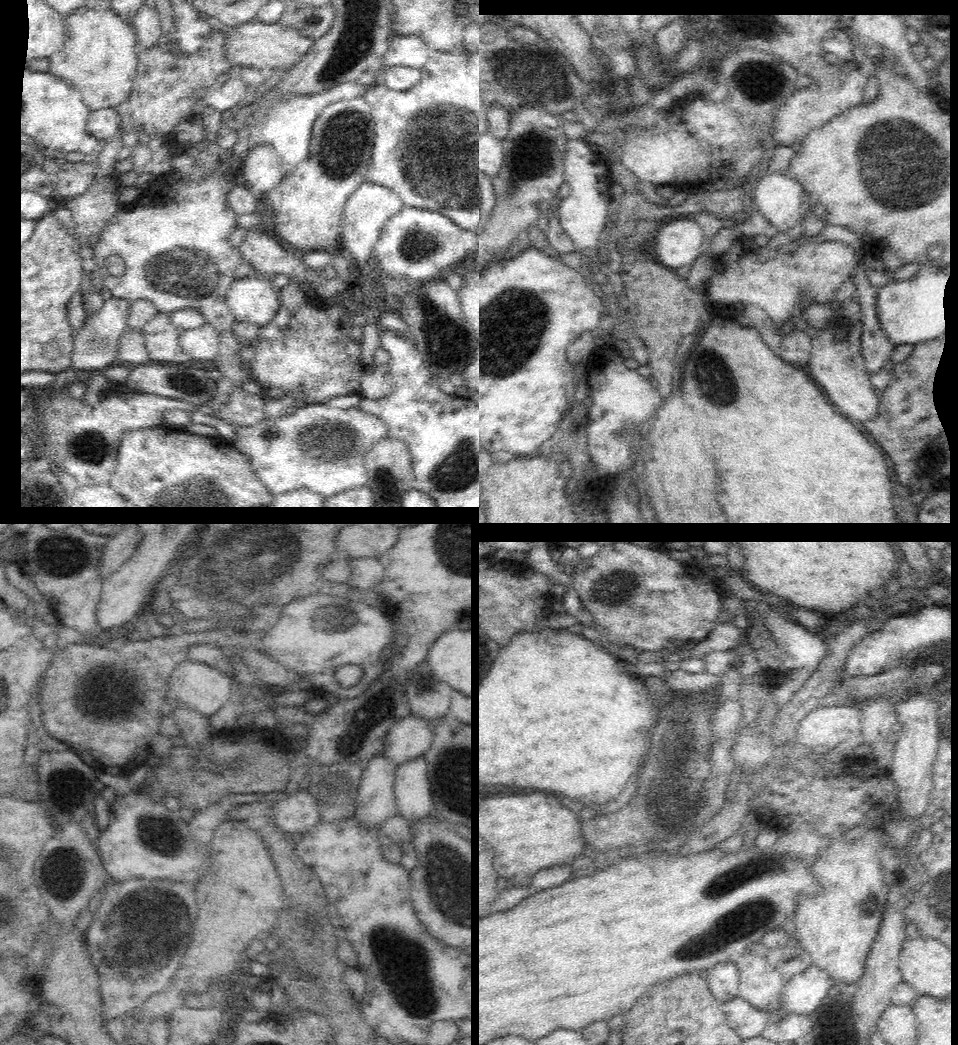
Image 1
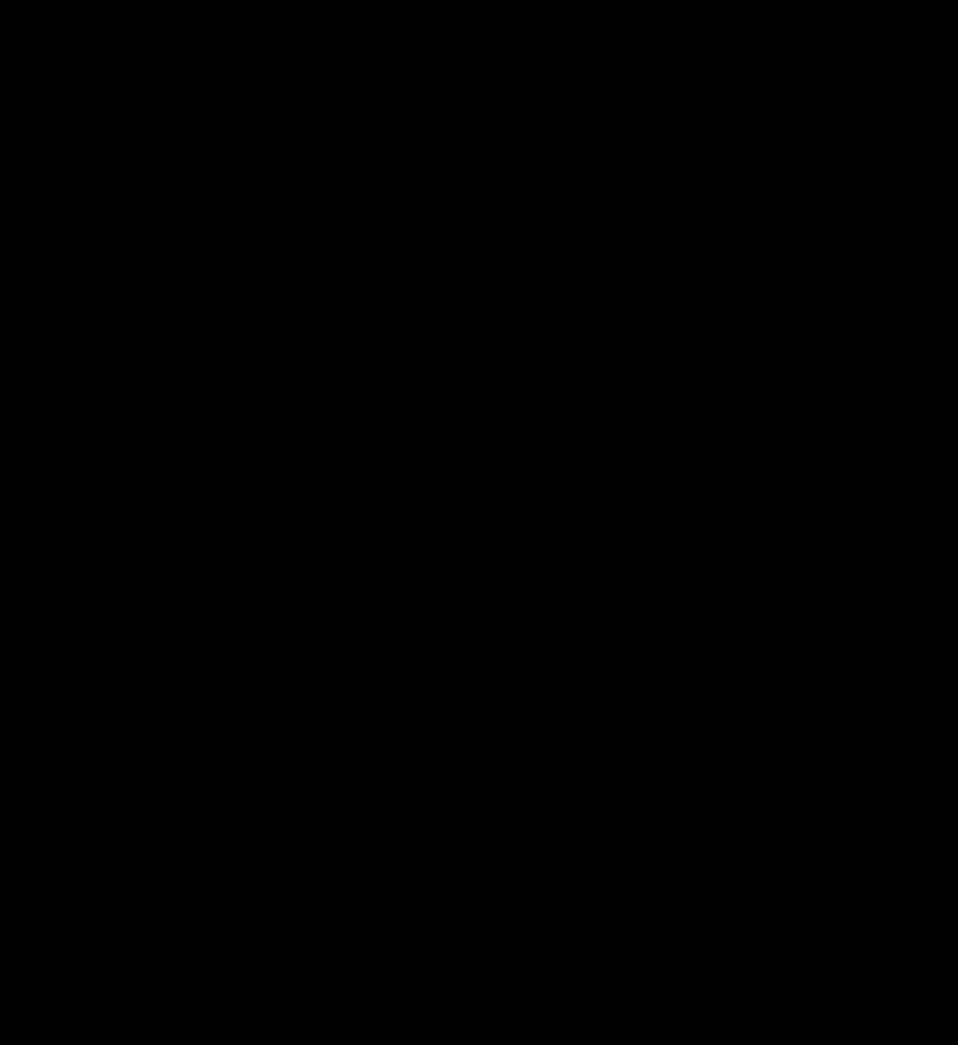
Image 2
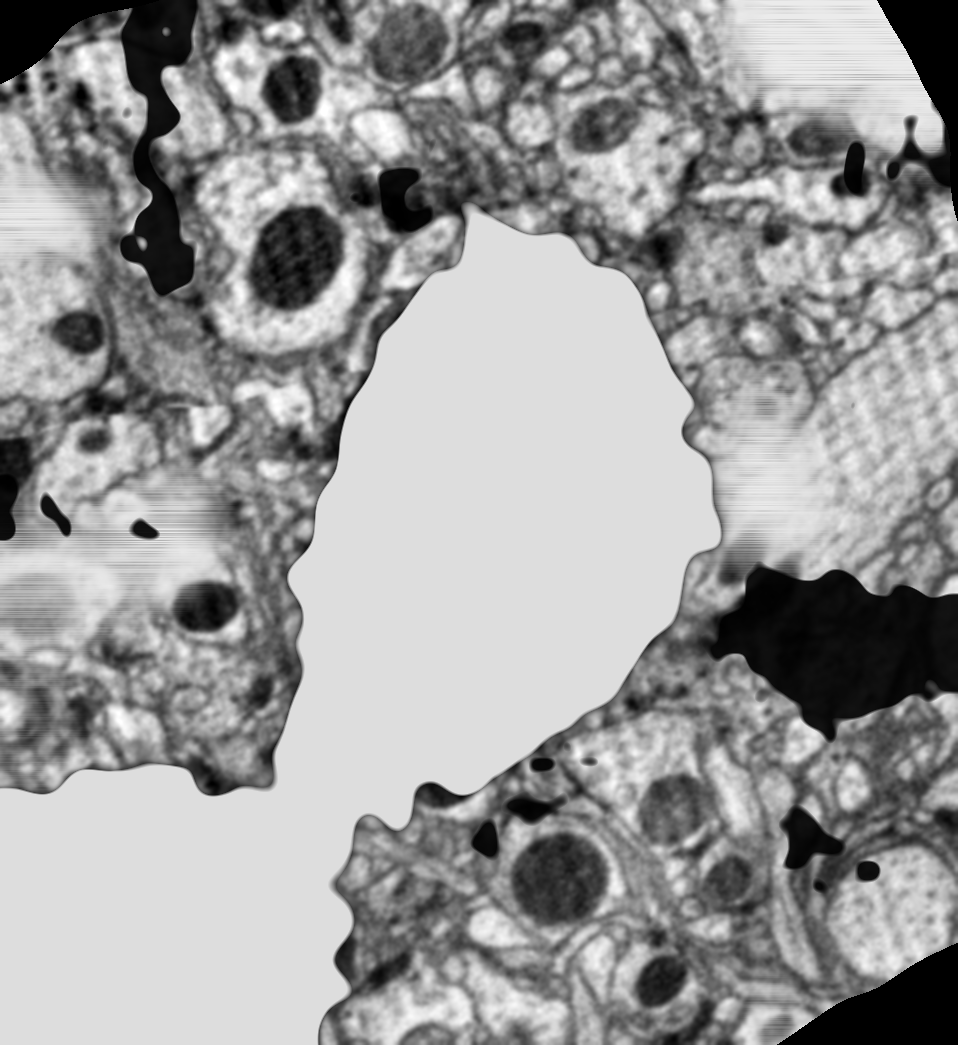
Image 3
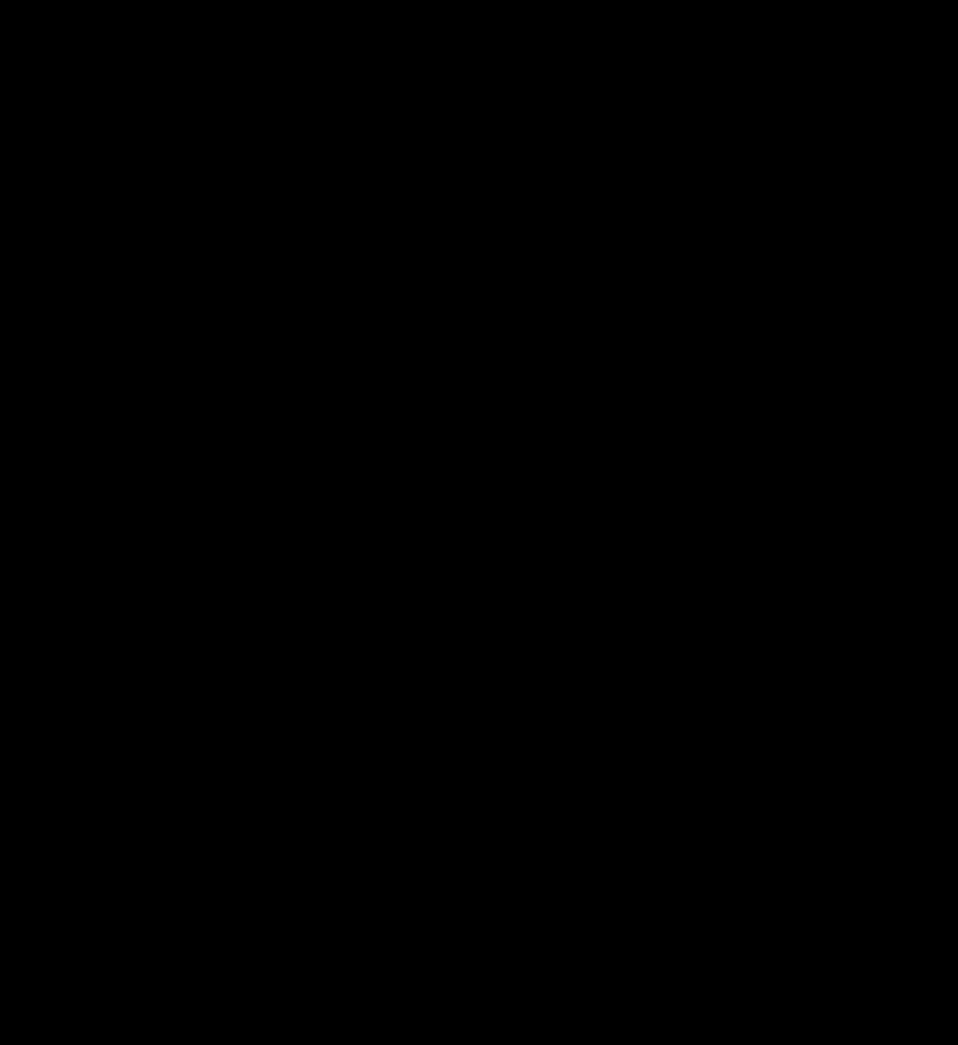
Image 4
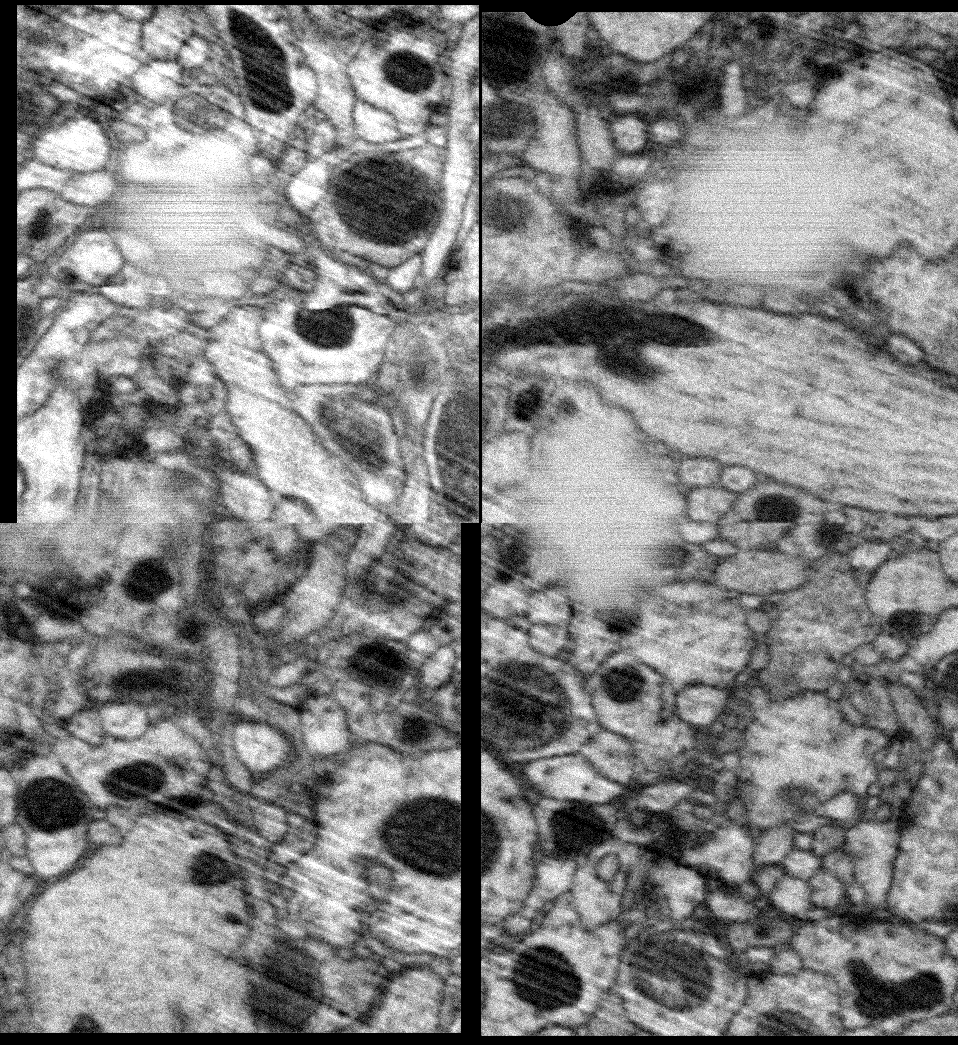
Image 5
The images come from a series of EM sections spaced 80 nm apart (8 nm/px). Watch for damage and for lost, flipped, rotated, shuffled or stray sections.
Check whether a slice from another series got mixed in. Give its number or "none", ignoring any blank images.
none

